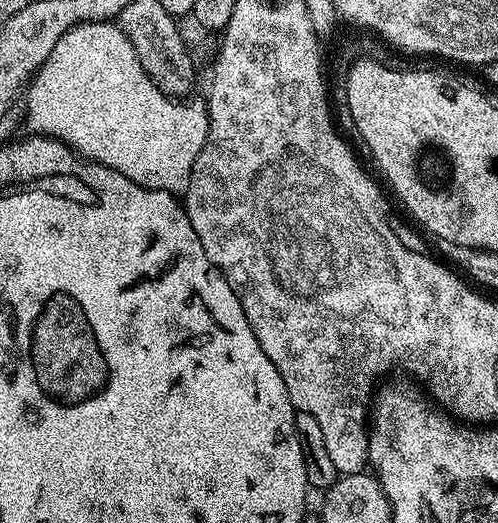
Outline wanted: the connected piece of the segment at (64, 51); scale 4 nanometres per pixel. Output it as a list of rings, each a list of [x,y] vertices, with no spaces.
[[[115,22],[79,23],[71,27],[32,76],[26,95],[27,91],[26,117],[44,119],[44,135],[49,139],[59,139],[77,155],[106,165],[146,189],[173,193],[188,190],[194,161],[198,161],[208,136],[205,100],[188,97],[181,101],[162,94],[136,60],[134,45],[130,45],[126,33]]]

